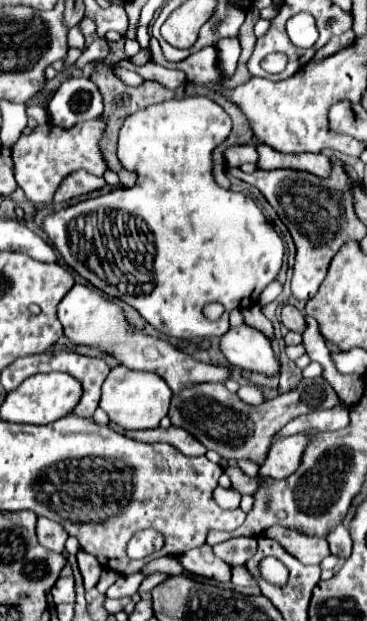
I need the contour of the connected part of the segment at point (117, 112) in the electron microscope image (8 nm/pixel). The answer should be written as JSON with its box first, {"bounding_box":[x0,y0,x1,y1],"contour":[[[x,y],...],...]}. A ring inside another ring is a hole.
{"bounding_box":[91,61,177,187],"contour":[[[97,61],[97,63],[95,63],[95,69],[93,69],[93,73],[91,73],[91,81],[99,87],[99,91],[101,91],[101,95],[103,95],[103,105],[105,105],[103,115],[101,115],[101,121],[103,121],[107,127],[105,127],[103,137],[99,139],[99,147],[101,147],[103,159],[105,159],[105,163],[107,163],[107,169],[109,169],[109,171],[115,171],[115,173],[119,175],[121,187],[133,187],[137,175],[135,175],[135,173],[129,173],[129,171],[119,163],[119,159],[117,159],[117,133],[119,133],[119,129],[121,129],[121,125],[123,125],[123,121],[127,119],[129,113],[135,113],[135,111],[145,109],[145,107],[149,107],[149,105],[161,103],[161,101],[165,101],[165,99],[173,99],[177,97],[177,93],[152,80],[145,80],[138,87],[129,87],[129,85],[125,85],[125,83],[113,73],[111,63],[107,63],[107,61]]]}

